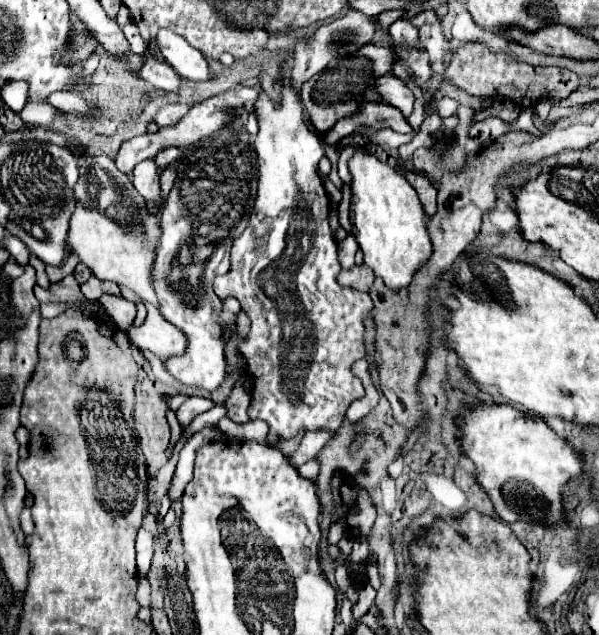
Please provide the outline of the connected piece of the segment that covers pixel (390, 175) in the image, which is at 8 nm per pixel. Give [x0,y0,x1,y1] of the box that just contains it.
[350,150,432,290]

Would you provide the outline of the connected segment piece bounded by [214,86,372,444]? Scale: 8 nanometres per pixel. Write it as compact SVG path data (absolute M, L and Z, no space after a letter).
M282 86L280 90L282 90L282 102L280 104L276 104L274 100L262 100L262 98L256 102L256 116L258 116L260 132L258 132L256 142L254 142L254 148L256 148L256 154L258 154L258 196L256 196L256 204L254 204L254 214L250 216L248 228L242 232L242 236L238 236L232 242L232 250L230 250L232 266L230 266L228 274L218 276L214 280L214 292L222 300L226 296L234 296L242 304L242 310L246 310L246 314L250 316L250 322L252 322L252 328L250 328L250 334L246 336L246 342L240 346L240 354L246 358L248 374L252 376L252 402L250 402L248 414L250 414L252 420L260 418L260 420L268 422L268 426L270 426L268 444L276 444L278 438L288 440L288 438L296 436L300 430L316 430L316 428L338 430L338 426L342 424L344 414L346 414L350 402L354 402L354 400L364 396L362 380L352 374L350 366L352 366L354 360L366 356L366 346L364 346L366 326L364 326L364 320L372 312L372 298L366 292L360 292L360 290L354 290L354 288L338 284L338 274L340 274L338 244L332 238L332 232L330 232L330 226L328 226L330 198L328 198L328 194L324 190L324 184L322 184L322 180L318 176L318 162L324 156L324 148L322 148L320 138L306 128L306 124L304 124L306 118L302 116L304 112L302 112L298 96L288 86Z

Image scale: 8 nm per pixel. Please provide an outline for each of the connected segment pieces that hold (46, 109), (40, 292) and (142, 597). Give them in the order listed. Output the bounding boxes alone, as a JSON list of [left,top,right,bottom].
[[20,104,66,126],[34,276,84,302],[136,578,152,608]]

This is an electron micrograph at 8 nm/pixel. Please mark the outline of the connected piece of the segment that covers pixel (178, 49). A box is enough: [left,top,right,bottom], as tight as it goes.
[158,30,214,82]

